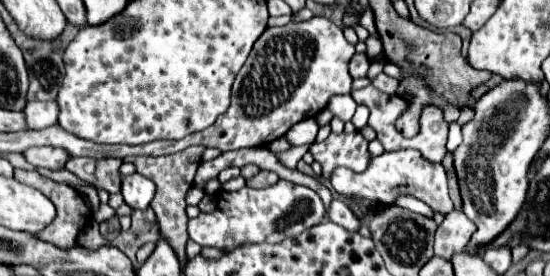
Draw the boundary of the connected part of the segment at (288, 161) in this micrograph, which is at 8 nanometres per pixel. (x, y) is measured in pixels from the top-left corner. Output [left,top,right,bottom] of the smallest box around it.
[278,145,309,169]

